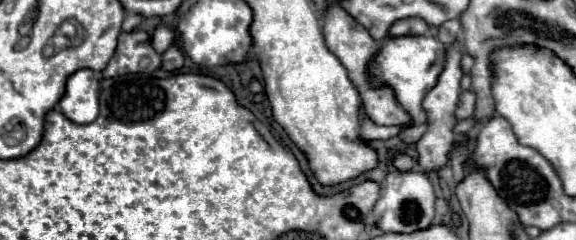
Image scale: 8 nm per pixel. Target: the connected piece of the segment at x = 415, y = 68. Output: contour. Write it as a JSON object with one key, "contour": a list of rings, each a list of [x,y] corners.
{"contour":[[[398,37],[386,39],[376,59],[370,63],[370,77],[374,85],[388,83],[396,91],[396,99],[400,105],[410,113],[412,125],[420,125],[428,121],[428,115],[422,107],[426,93],[434,87],[434,73],[432,69],[438,67],[446,59],[444,45],[434,37]]]}

